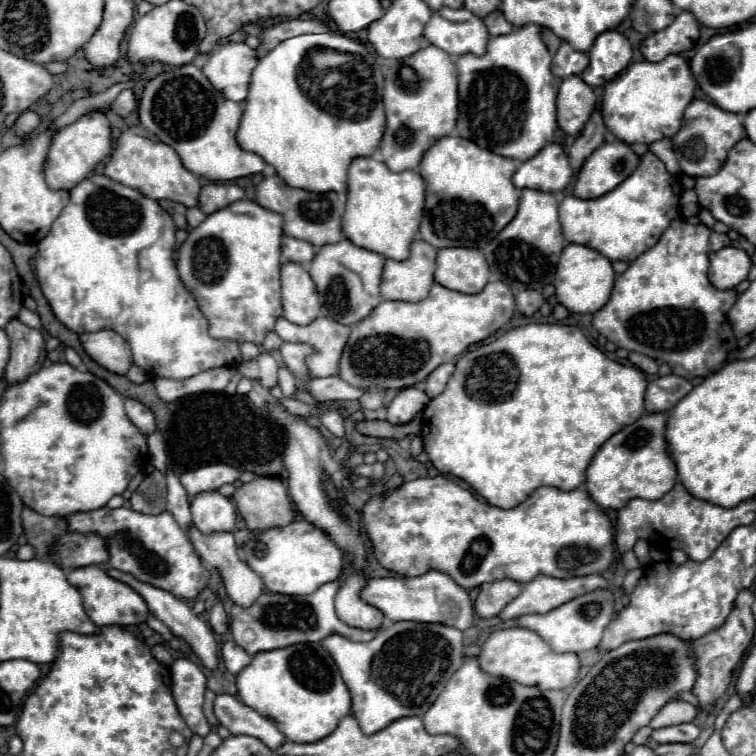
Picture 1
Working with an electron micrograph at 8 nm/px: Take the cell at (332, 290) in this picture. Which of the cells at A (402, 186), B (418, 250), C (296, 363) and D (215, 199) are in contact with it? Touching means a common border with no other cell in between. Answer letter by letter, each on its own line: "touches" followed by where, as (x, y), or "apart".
A: touches (365, 248)
B: touches (380, 280)
C: apart
D: apart

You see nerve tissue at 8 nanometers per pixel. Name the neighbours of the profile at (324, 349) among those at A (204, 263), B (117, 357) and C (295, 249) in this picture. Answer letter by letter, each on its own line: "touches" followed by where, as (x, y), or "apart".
A: touches (275, 323)
B: apart
C: apart

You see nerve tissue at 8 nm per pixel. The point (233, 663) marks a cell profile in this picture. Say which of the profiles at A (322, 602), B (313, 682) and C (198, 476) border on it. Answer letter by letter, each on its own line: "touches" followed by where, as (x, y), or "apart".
A: touches (242, 647)
B: touches (245, 667)
C: apart

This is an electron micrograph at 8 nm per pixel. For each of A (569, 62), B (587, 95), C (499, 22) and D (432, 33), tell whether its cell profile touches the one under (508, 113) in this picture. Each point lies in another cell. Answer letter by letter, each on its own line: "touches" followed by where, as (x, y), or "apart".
A: touches (551, 71)
B: touches (556, 105)
C: touches (501, 34)
D: touches (476, 54)

